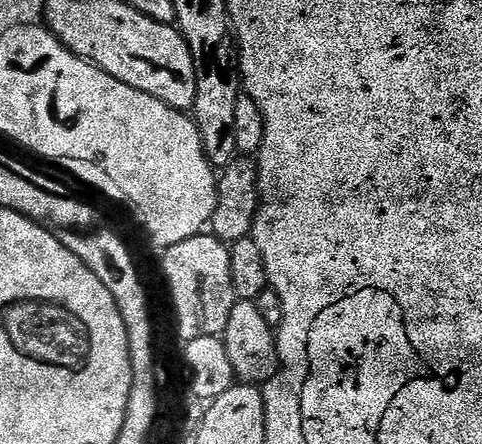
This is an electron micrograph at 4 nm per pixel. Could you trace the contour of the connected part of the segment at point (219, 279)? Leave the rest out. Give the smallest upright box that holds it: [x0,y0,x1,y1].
[164,233,237,338]

